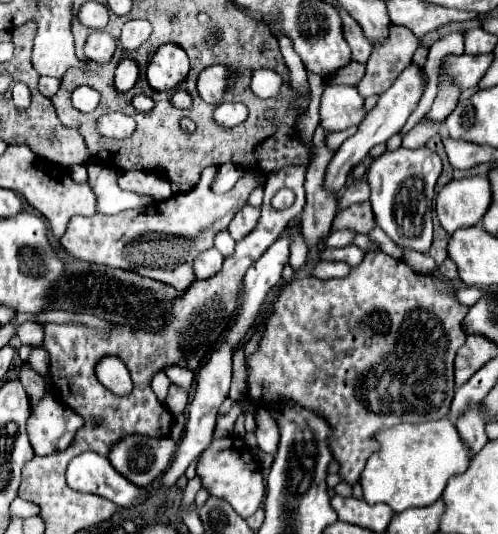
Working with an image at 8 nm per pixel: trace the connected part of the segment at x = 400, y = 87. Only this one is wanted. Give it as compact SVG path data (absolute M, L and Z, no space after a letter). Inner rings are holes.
M411 63L407 69L403 69L403 73L397 77L397 81L379 97L377 105L369 111L369 115L365 117L365 121L359 125L357 133L355 133L353 137L349 137L349 139L337 149L335 157L331 159L331 163L329 163L329 167L327 167L327 179L325 179L327 185L325 185L325 187L327 187L329 191L335 193L335 191L339 191L339 189L345 185L347 175L351 173L353 165L361 163L363 157L367 157L369 149L373 149L373 147L379 145L379 143L387 143L387 139L391 139L395 133L401 131L401 127L403 127L405 121L409 119L409 115L415 111L415 107L417 107L417 103L419 103L419 99L421 99L421 95L423 95L423 91L425 91L425 85L427 85L425 75L423 75L423 71L421 71L419 67L415 67L415 63Z

